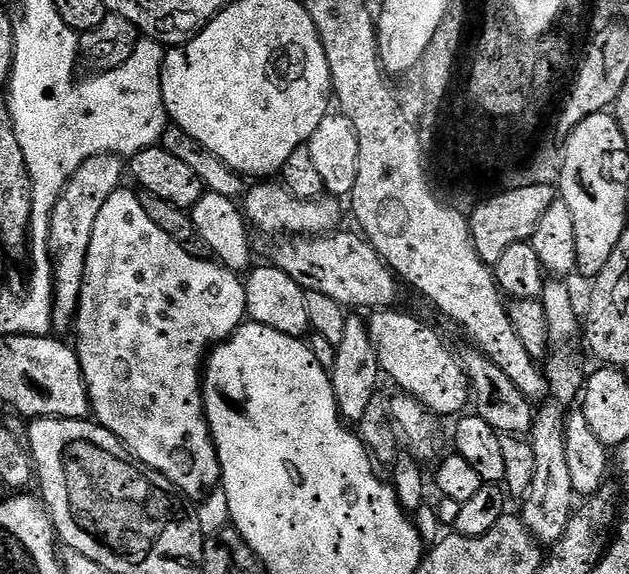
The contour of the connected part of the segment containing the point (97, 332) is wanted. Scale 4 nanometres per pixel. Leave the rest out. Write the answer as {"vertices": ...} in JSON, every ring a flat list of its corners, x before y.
{"vertices":[[127,188,115,190,106,200,106,204,102,204,102,212,98,212,98,221,94,224,94,236,90,236,90,252,86,256,86,276,82,284,80,307,76,313,74,349,82,364,82,376,86,380,95,421,110,432,114,432,114,436,118,436,118,440,122,440,126,449,143,466,166,476,166,480,170,480,170,484,175,486,185,499,196,498,195,500,200,500,221,485,220,461,216,455,216,449,212,443,212,433,204,415,202,367,206,361,206,355,212,347,219,346,220,343,227,340,245,321,248,312,246,292,241,275,237,271,227,270,219,262,209,260,207,257,205,257,206,259,195,258,191,254,193,252,191,249,181,246,169,234,162,232,162,228,158,228,158,224,154,224,154,220,150,220,150,216,146,216,146,208,142,208,140,203,140,194,135,189,132,190,127,190]]}

